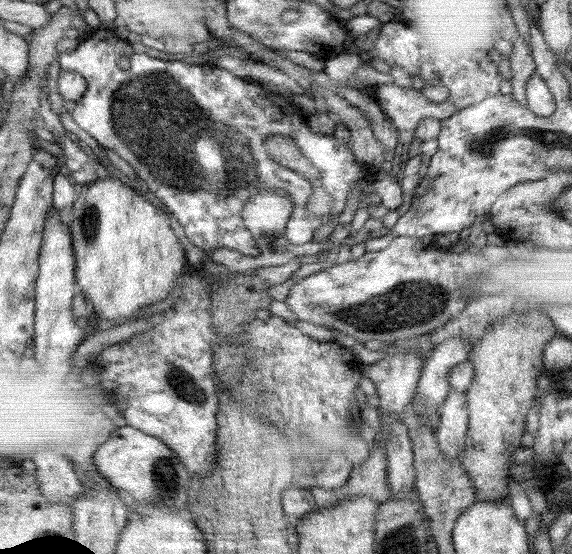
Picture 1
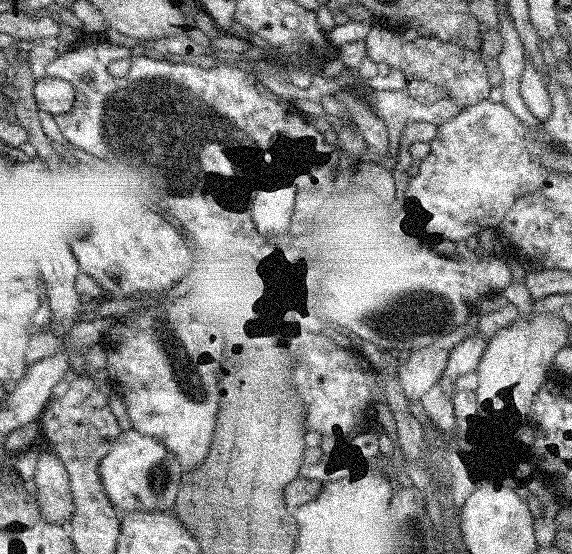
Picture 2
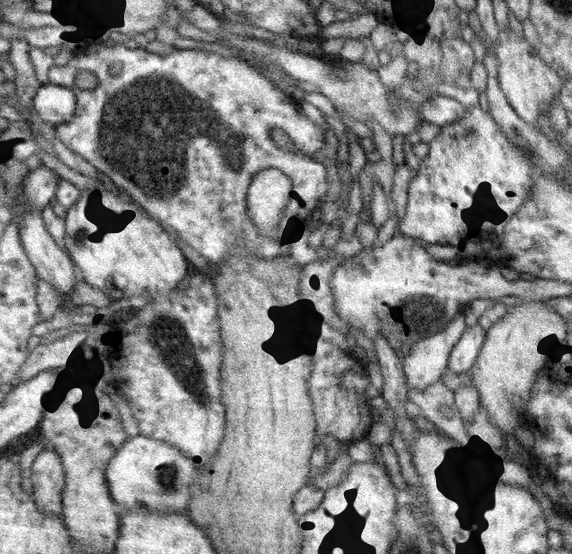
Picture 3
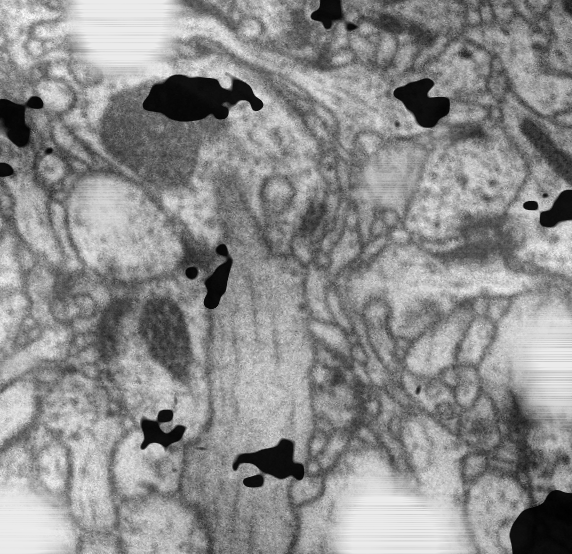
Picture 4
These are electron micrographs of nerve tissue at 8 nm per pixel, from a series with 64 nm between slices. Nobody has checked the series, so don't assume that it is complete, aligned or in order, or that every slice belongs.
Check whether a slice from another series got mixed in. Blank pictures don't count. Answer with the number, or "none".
none

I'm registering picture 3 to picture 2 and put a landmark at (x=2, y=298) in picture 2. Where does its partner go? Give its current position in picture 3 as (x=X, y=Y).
(x=7, y=310)

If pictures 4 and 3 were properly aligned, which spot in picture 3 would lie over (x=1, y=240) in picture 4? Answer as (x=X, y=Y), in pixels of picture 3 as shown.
(x=2, y=254)

